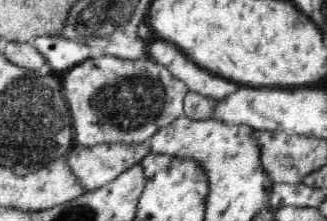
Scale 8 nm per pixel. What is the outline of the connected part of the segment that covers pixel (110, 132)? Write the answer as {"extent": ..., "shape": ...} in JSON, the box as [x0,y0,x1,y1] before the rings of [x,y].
{"extent":[64,55,189,146],"shape":[[[111,55],[91,58],[80,62],[66,72],[64,81],[64,99],[68,101],[72,113],[74,141],[76,145],[93,146],[108,143],[148,143],[159,129],[184,114],[184,97],[189,87],[180,79],[176,79],[169,69],[152,59],[125,60]]]}

